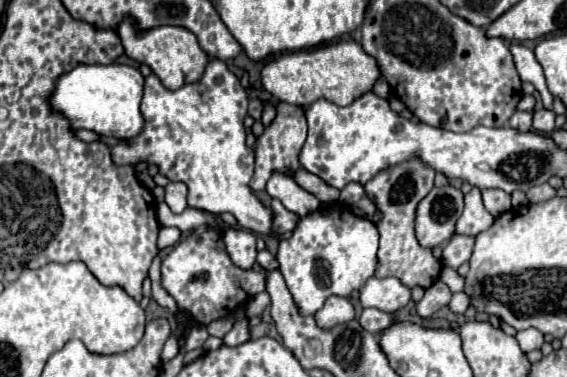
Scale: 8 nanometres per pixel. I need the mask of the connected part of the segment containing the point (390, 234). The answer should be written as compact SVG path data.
M403 162L393 170L385 170L385 174L377 174L373 182L367 182L363 188L367 196L375 202L381 212L381 220L375 224L379 230L379 252L377 252L377 276L395 276L407 288L429 288L441 274L443 264L433 256L431 248L419 246L415 238L415 212L419 200L423 200L433 188L433 170L421 166L421 162Z

